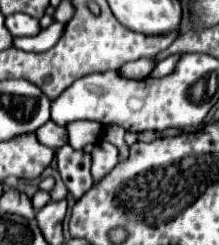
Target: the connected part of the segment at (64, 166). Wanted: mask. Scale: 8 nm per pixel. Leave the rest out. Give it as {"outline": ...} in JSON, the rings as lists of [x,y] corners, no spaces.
{"outline":[[[69,145],[55,151],[59,173],[67,185],[67,189],[73,193],[75,199],[79,199],[89,187],[93,187],[91,179],[91,153],[75,151]]]}

